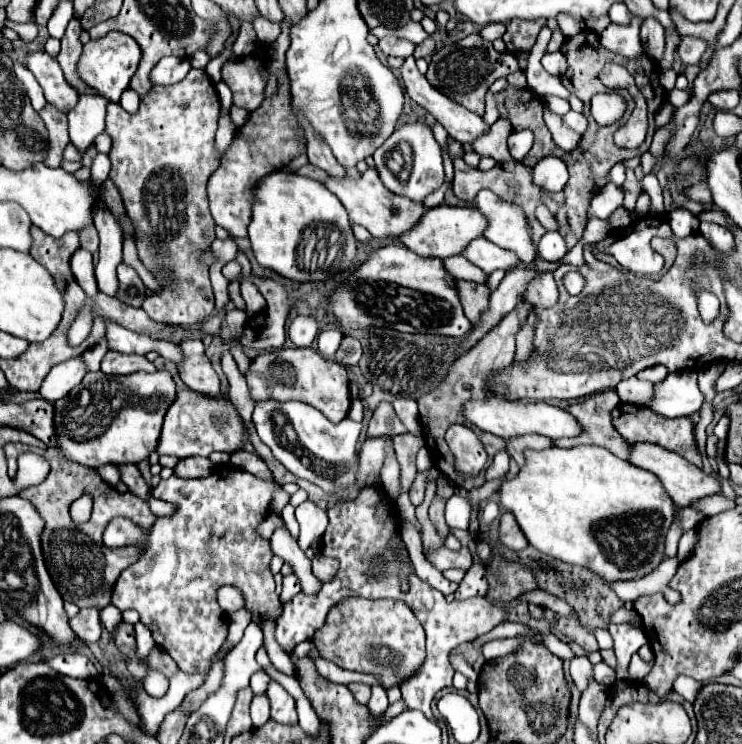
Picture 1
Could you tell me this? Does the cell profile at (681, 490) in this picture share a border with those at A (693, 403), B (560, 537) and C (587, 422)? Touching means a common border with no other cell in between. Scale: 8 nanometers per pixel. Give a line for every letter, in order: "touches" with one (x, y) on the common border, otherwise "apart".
A: apart
B: touches (658, 478)
C: touches (630, 450)

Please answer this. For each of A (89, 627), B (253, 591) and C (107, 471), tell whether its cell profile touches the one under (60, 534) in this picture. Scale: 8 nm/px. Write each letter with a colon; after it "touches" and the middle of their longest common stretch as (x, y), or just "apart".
A: touches (90, 607)
B: touches (126, 544)
C: touches (104, 479)

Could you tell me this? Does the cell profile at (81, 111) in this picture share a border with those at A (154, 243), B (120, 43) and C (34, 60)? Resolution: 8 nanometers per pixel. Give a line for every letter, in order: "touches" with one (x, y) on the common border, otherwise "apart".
A: touches (105, 116)
B: touches (103, 96)
C: touches (75, 104)

